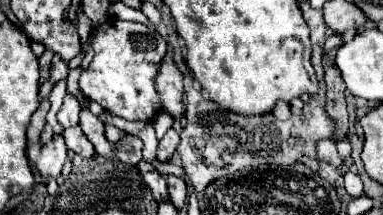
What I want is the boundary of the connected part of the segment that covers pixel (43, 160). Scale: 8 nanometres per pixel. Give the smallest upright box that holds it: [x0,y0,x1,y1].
[37,136,67,184]

